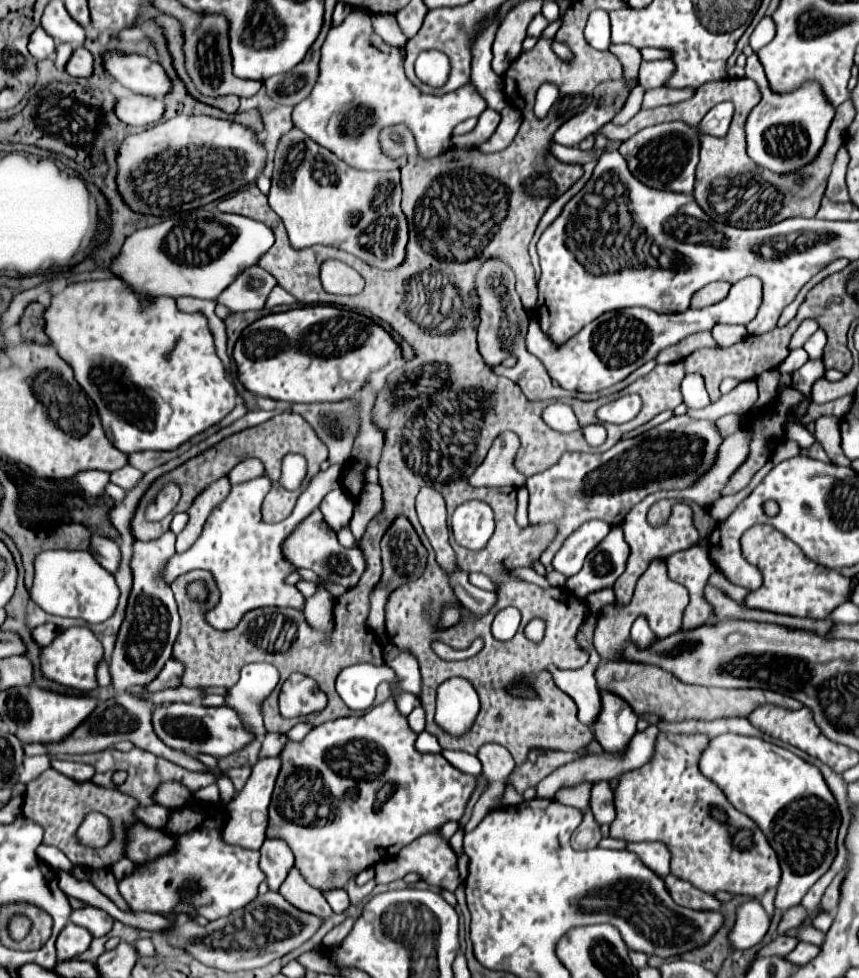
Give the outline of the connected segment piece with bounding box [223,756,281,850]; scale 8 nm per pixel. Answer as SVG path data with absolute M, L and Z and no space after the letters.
M261 758L245 784L245 788L227 804L227 828L223 832L223 842L237 844L249 850L259 850L261 842L265 840L265 828L267 828L267 808L271 802L271 794L275 788L275 780L281 770L281 758Z

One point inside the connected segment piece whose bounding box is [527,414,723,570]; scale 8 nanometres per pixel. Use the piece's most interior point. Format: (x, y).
(674, 455)

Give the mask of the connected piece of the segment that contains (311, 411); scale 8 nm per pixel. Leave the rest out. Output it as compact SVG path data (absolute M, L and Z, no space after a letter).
M359 400L293 404L291 412L311 422L319 440L329 450L329 464L343 464L351 458L351 448L361 426Z

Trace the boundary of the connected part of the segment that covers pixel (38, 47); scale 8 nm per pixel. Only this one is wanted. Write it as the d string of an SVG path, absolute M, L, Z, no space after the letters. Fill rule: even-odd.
M37 28L37 30L31 34L29 52L33 54L35 60L45 60L49 54L55 52L55 42L53 42L51 36L45 34L43 28Z

